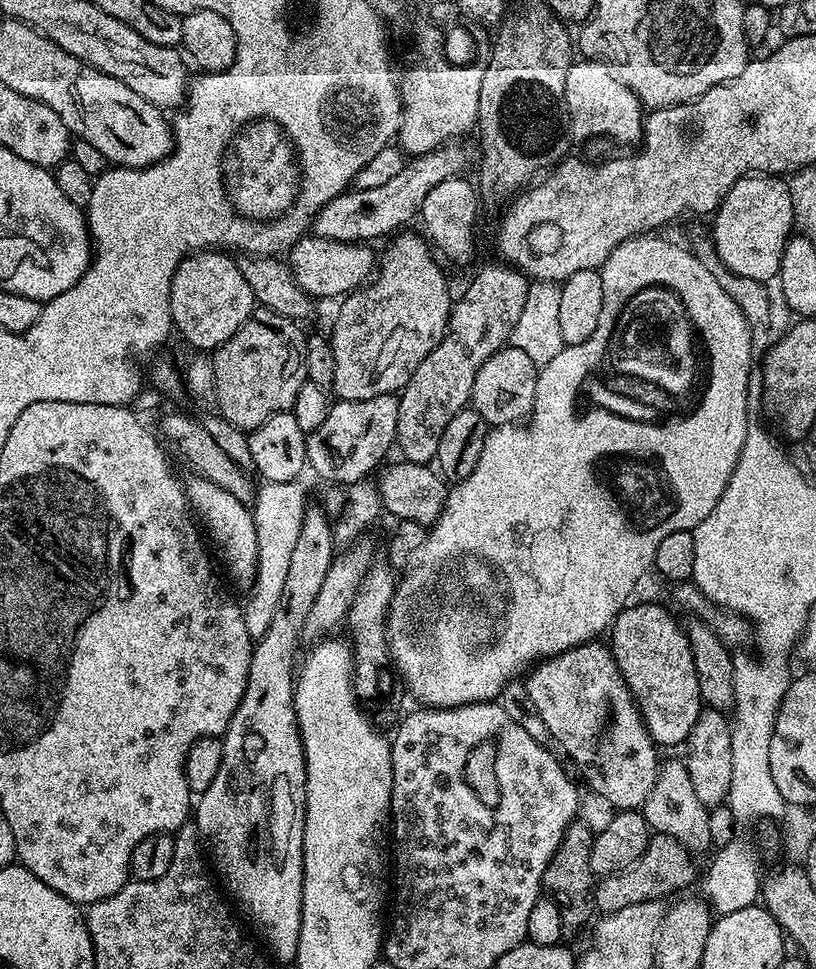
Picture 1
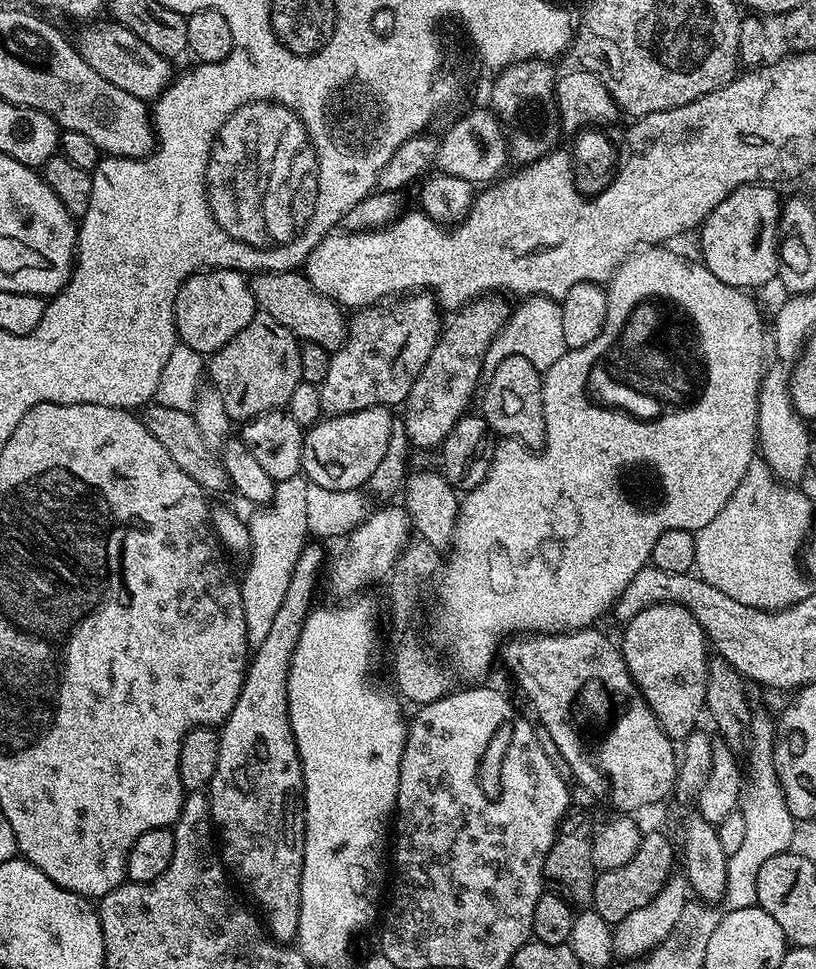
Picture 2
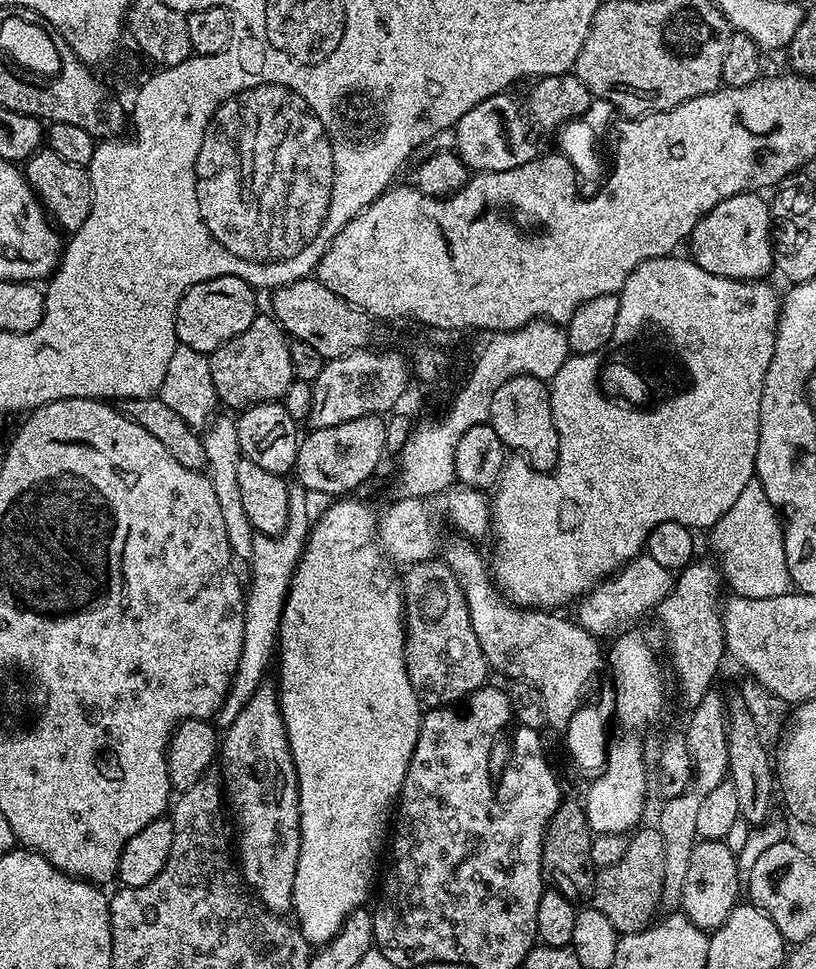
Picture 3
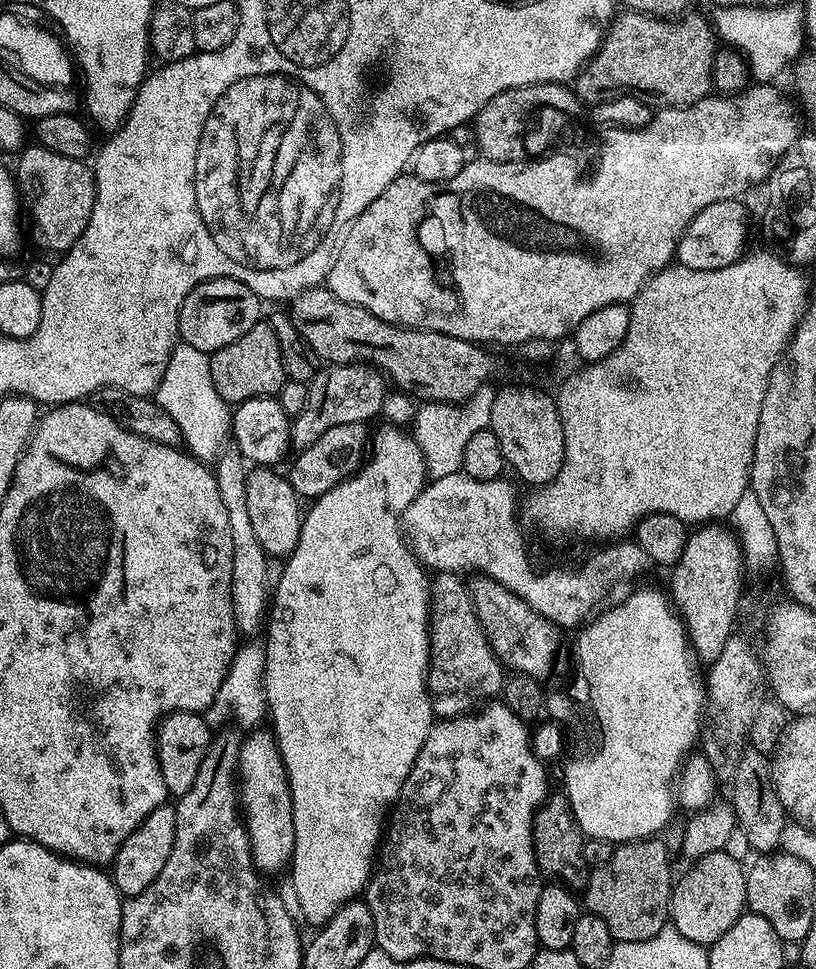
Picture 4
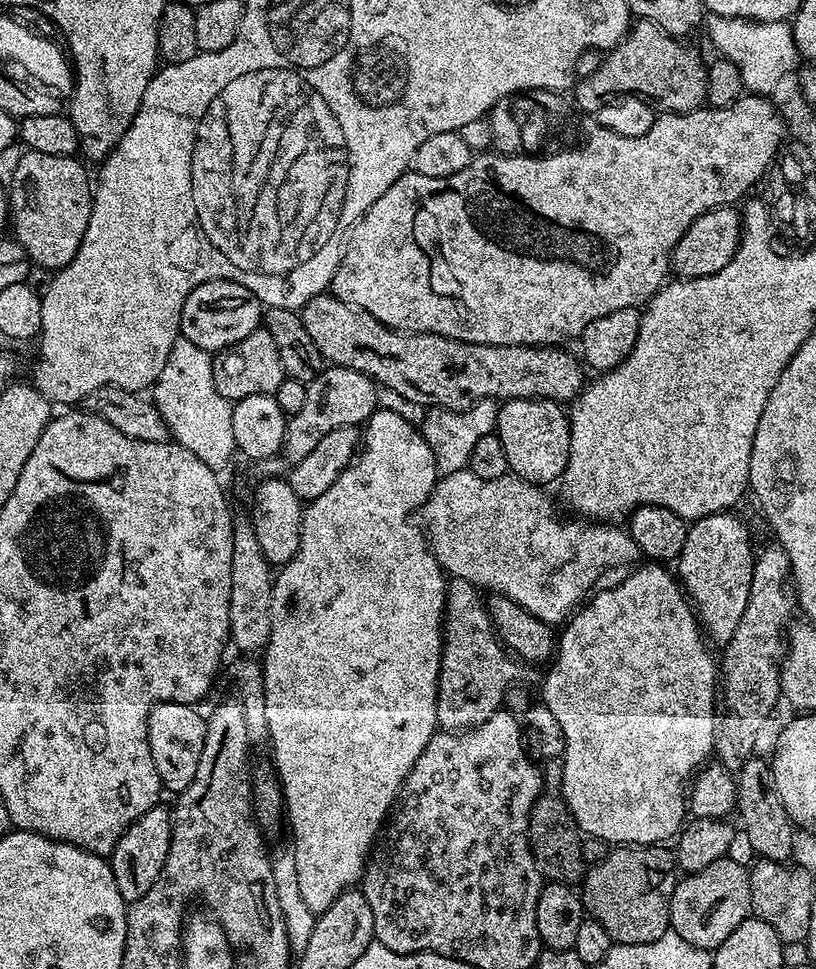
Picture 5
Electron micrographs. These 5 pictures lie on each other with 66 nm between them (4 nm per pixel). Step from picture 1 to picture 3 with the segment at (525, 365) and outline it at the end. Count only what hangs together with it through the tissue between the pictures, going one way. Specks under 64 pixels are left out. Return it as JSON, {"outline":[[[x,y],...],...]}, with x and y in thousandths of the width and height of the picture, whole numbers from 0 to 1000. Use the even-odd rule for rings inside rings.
{"outline":[[[632,388],[625,390],[623,394],[616,394],[605,406],[605,413],[600,415],[600,427],[597,437],[602,438],[605,448],[616,456],[619,463],[630,465],[659,487],[675,488],[680,484],[686,472],[686,453],[684,444],[679,440],[676,430],[676,420],[674,419],[674,400],[668,393],[654,388]]]}

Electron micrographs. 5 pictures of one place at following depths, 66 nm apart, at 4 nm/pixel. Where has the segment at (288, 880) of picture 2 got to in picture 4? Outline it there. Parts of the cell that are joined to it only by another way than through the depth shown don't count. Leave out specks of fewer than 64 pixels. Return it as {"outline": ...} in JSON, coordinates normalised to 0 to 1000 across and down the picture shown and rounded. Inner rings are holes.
{"outline":[[[309,753],[304,761],[294,764],[292,787],[292,830],[297,835],[297,849],[304,860],[304,872],[309,875],[309,891],[320,901],[343,900],[358,891],[360,877],[360,836],[358,835],[358,820],[355,807],[350,799],[350,791],[346,786],[343,771],[338,768],[338,761],[332,754],[316,755]]]}

